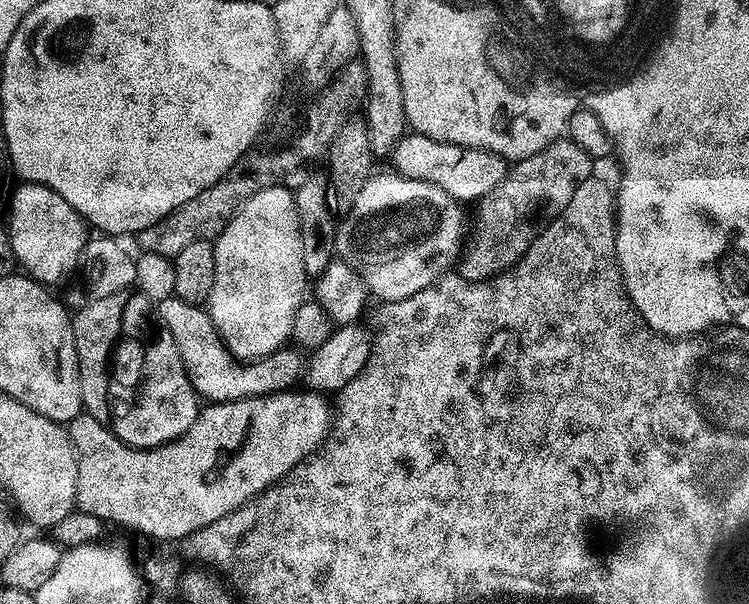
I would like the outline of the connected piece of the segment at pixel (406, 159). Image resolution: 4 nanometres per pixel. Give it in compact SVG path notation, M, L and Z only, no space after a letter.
M405 134L397 142L395 160L394 168L399 175L406 176L409 180L430 182L446 190L446 194L450 194L455 200L461 202L467 202L467 200L480 202L491 197L510 171L509 161L498 154L481 148L463 148L457 144L438 142L419 134Z

